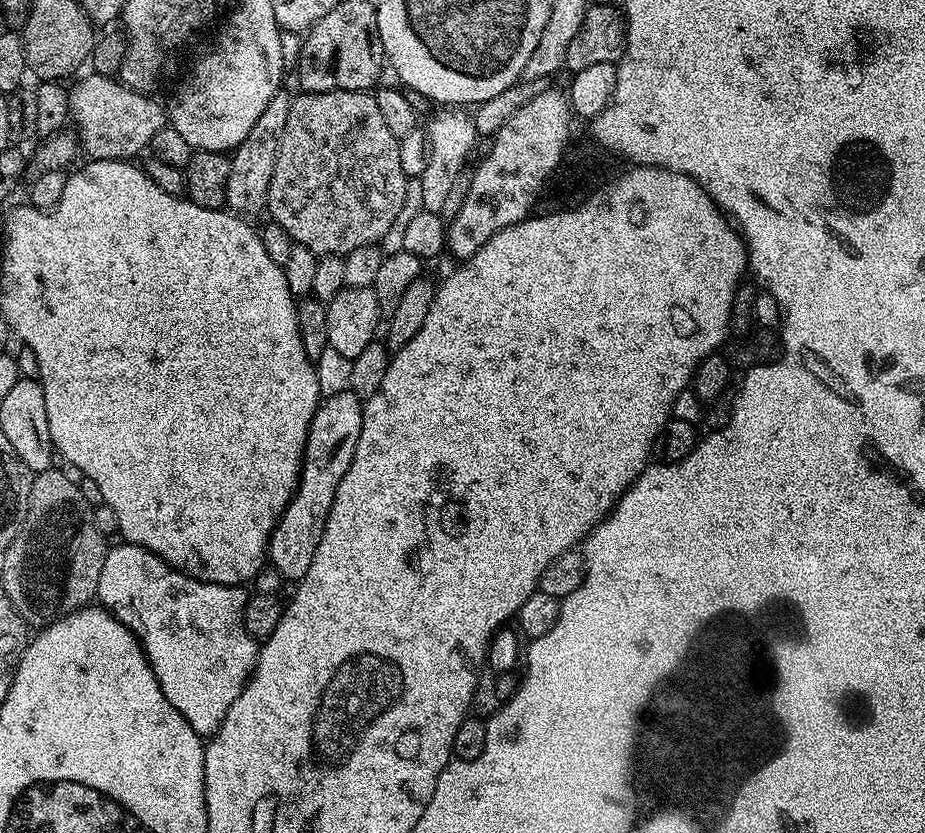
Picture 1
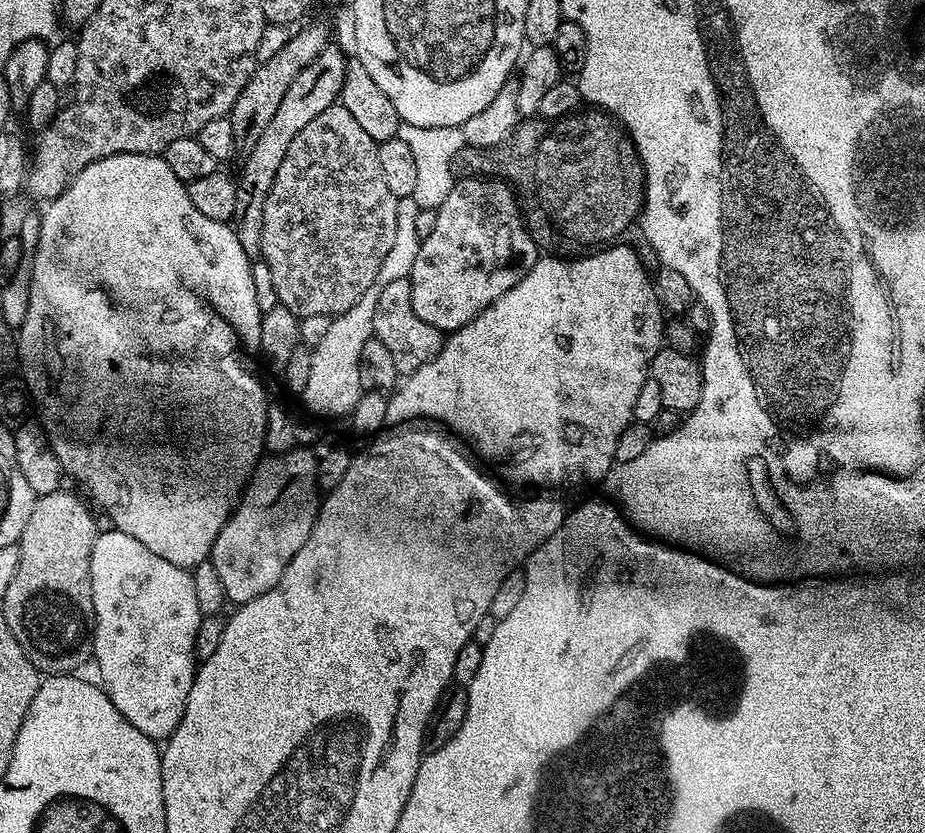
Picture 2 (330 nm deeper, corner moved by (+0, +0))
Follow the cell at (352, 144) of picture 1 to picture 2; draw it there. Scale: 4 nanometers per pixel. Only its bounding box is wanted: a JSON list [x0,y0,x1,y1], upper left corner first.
[259,102,398,318]

